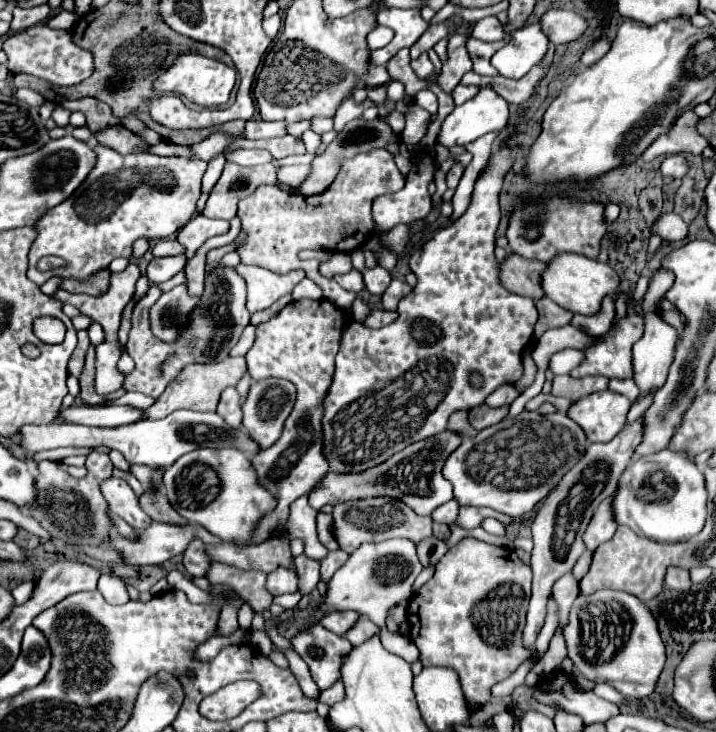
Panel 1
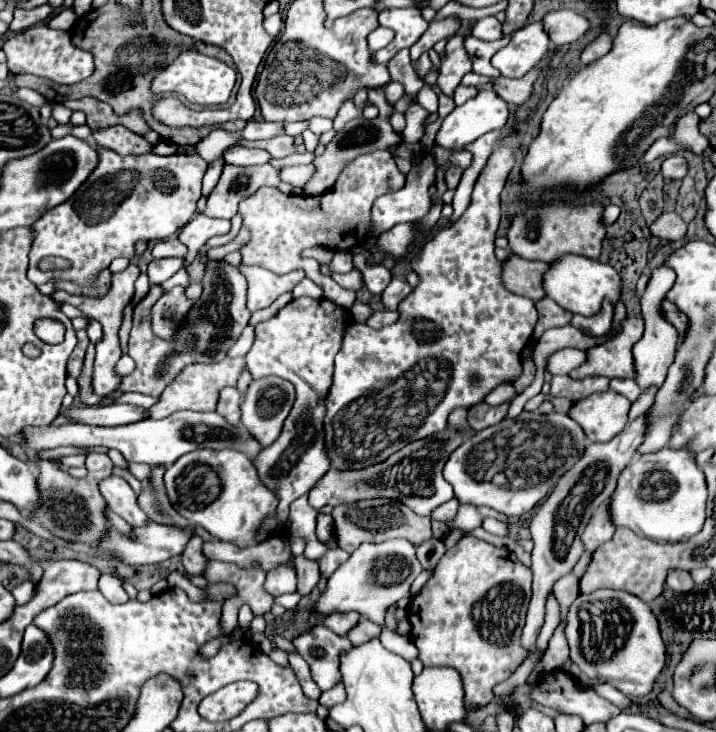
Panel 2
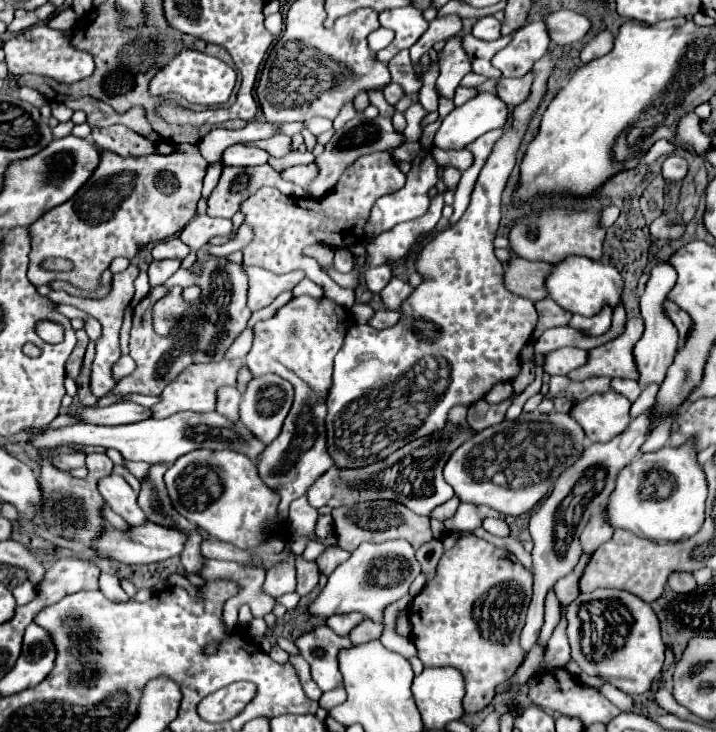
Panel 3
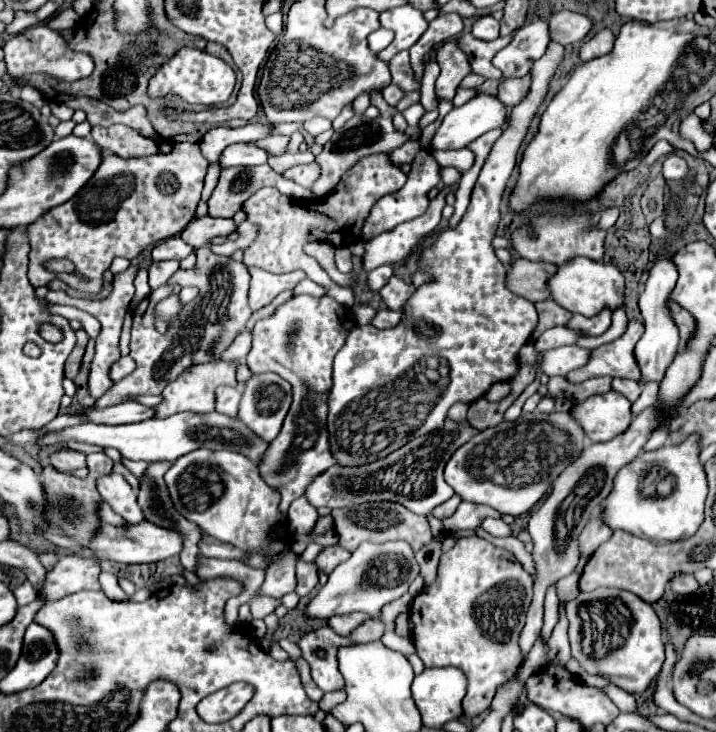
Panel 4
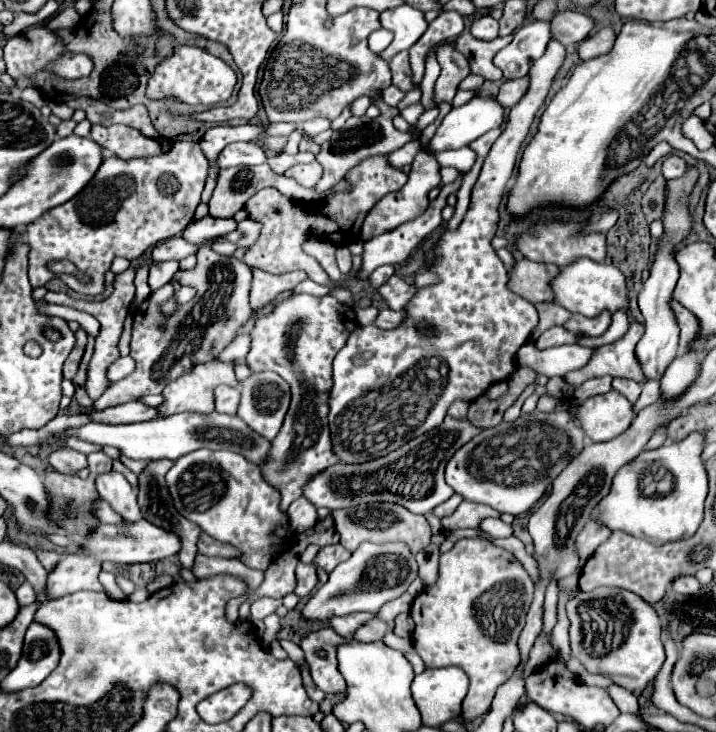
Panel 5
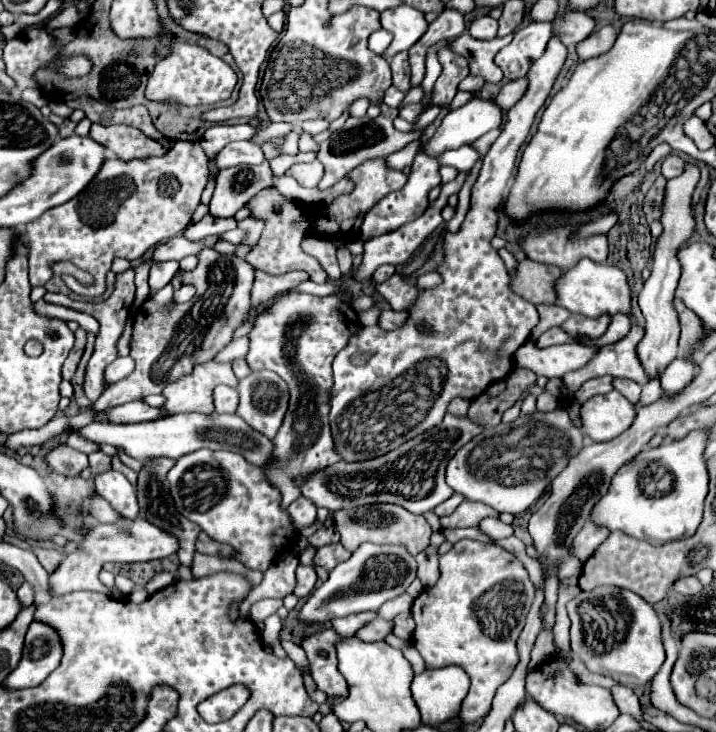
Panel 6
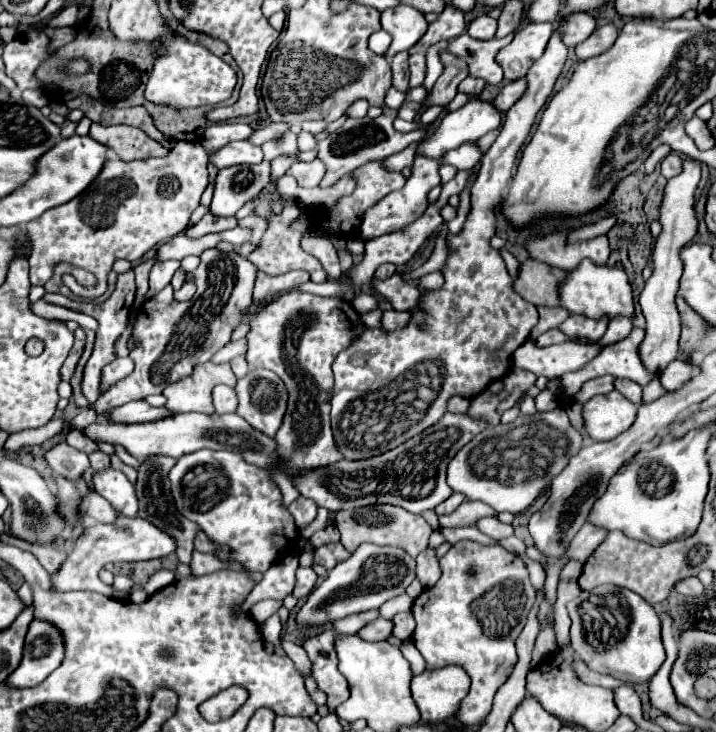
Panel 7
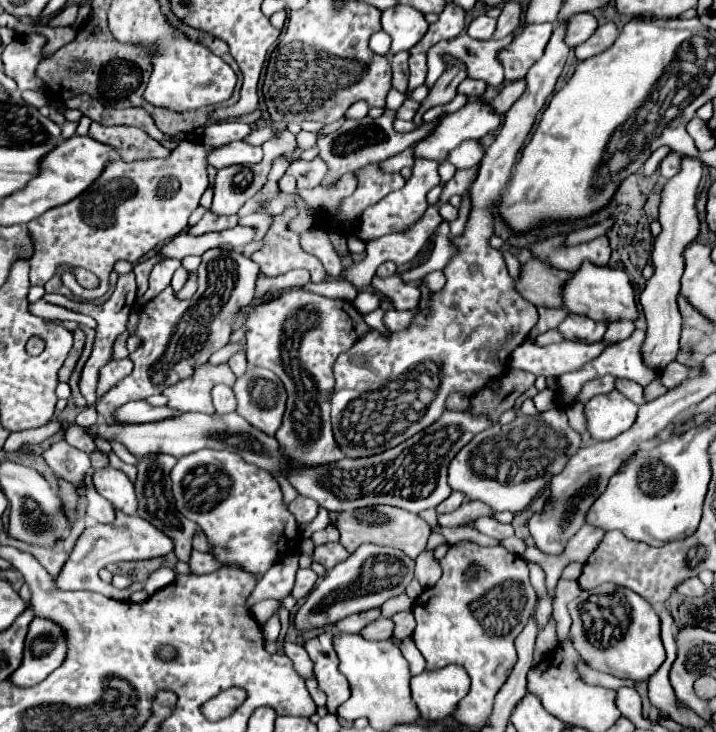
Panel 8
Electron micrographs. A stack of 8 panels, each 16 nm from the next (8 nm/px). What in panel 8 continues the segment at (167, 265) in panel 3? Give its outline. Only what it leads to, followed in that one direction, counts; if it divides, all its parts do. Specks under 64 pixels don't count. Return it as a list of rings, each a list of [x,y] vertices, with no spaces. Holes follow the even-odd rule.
[[[162,260],[162,262],[158,262],[150,272],[150,288],[144,294],[142,304],[152,300],[158,292],[162,292],[170,284],[170,280],[172,280],[172,276],[178,268],[180,268],[180,260]]]

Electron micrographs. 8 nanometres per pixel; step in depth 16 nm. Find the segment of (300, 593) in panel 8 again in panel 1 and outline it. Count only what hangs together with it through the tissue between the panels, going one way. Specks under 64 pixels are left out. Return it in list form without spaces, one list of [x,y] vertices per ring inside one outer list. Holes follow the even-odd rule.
[[[302,554],[294,558],[294,564],[298,570],[298,590],[302,594],[310,594],[320,582],[320,562]]]

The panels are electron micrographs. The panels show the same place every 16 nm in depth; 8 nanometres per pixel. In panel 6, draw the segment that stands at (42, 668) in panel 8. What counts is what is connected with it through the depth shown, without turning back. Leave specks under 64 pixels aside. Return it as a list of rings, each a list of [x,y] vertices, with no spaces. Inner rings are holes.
[[[34,620],[26,632],[22,660],[4,678],[2,686],[8,690],[24,690],[38,686],[60,664],[60,656],[62,648],[56,632],[46,624]]]

